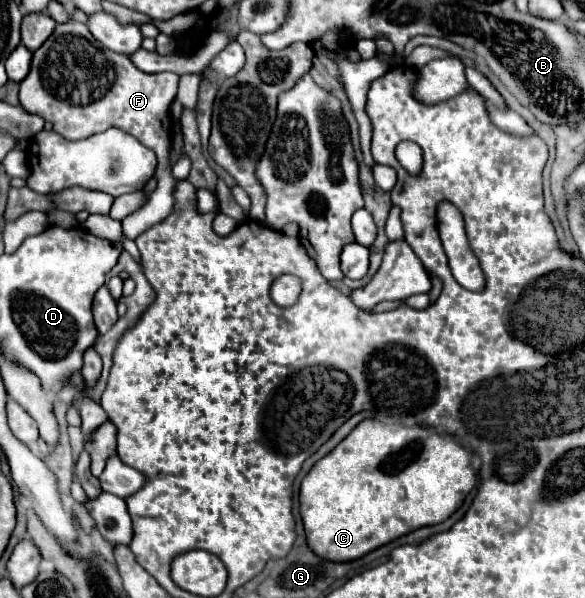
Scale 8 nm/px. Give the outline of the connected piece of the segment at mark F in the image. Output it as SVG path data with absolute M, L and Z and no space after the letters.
M77 21L57 25L53 35L33 53L31 71L19 83L21 107L51 121L53 129L69 141L91 137L109 127L119 127L155 151L159 161L155 171L157 187L143 207L123 219L123 233L129 239L135 239L149 227L167 219L175 205L173 193L179 181L171 173L169 149L175 125L169 105L177 95L177 83L177 73L149 75L139 71L127 55L103 47L93 39L87 25Z

